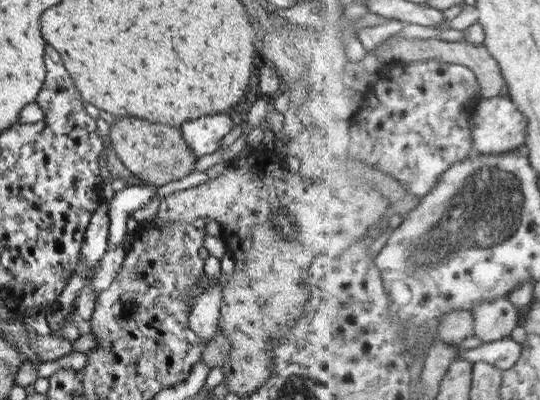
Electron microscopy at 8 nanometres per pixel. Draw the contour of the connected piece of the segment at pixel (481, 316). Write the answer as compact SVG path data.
M508 295L494 301L482 301L471 312L476 320L475 337L479 337L484 343L510 337L514 328L518 328L518 322L523 319L523 315L518 314L518 308Z

